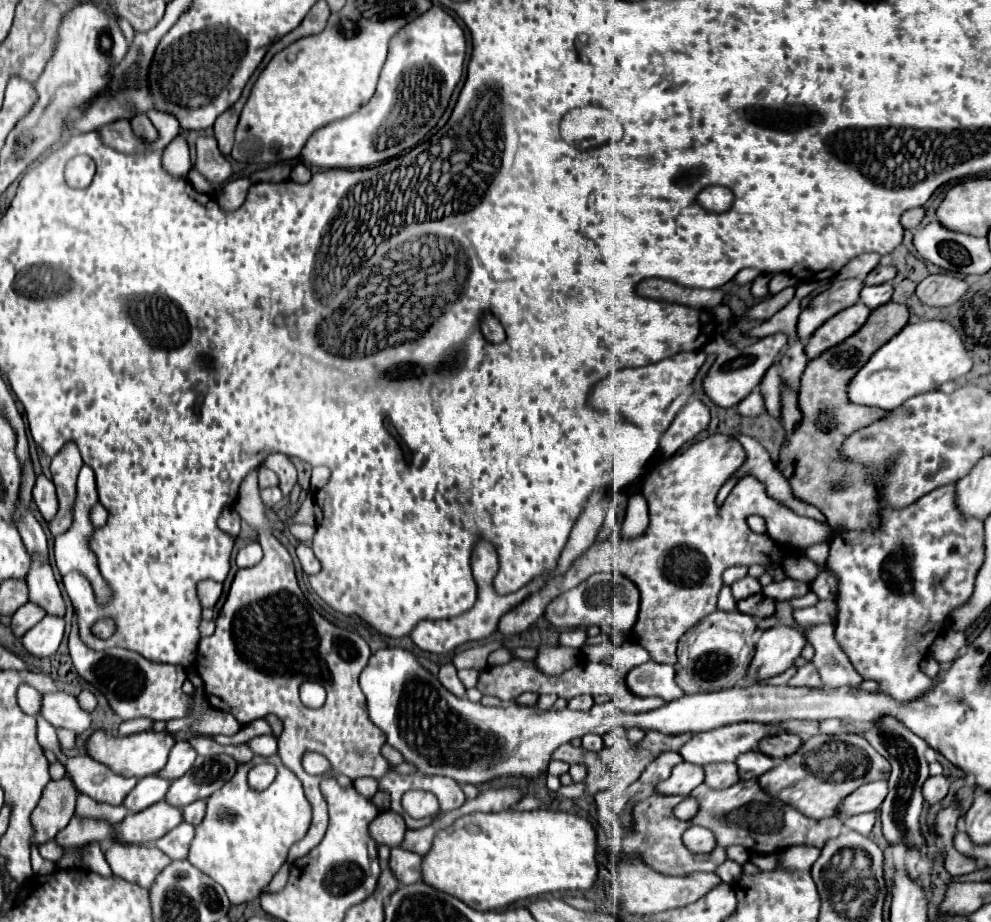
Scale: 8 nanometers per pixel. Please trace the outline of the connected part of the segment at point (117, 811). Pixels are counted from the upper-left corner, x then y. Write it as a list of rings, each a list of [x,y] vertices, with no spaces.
[[[80,794],[76,800],[75,814],[80,818],[92,818],[92,820],[112,820],[122,822],[128,810],[124,806],[112,806],[112,804],[100,804],[88,798],[85,794]]]

